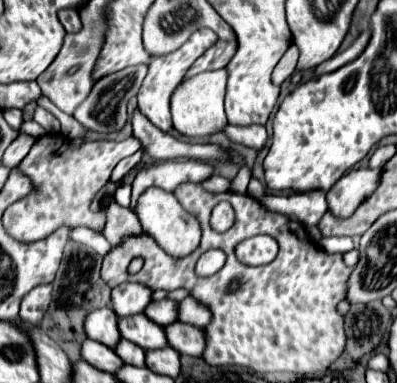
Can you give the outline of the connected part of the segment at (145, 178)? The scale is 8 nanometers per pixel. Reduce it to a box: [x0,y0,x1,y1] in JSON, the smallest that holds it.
[131,160,213,208]

